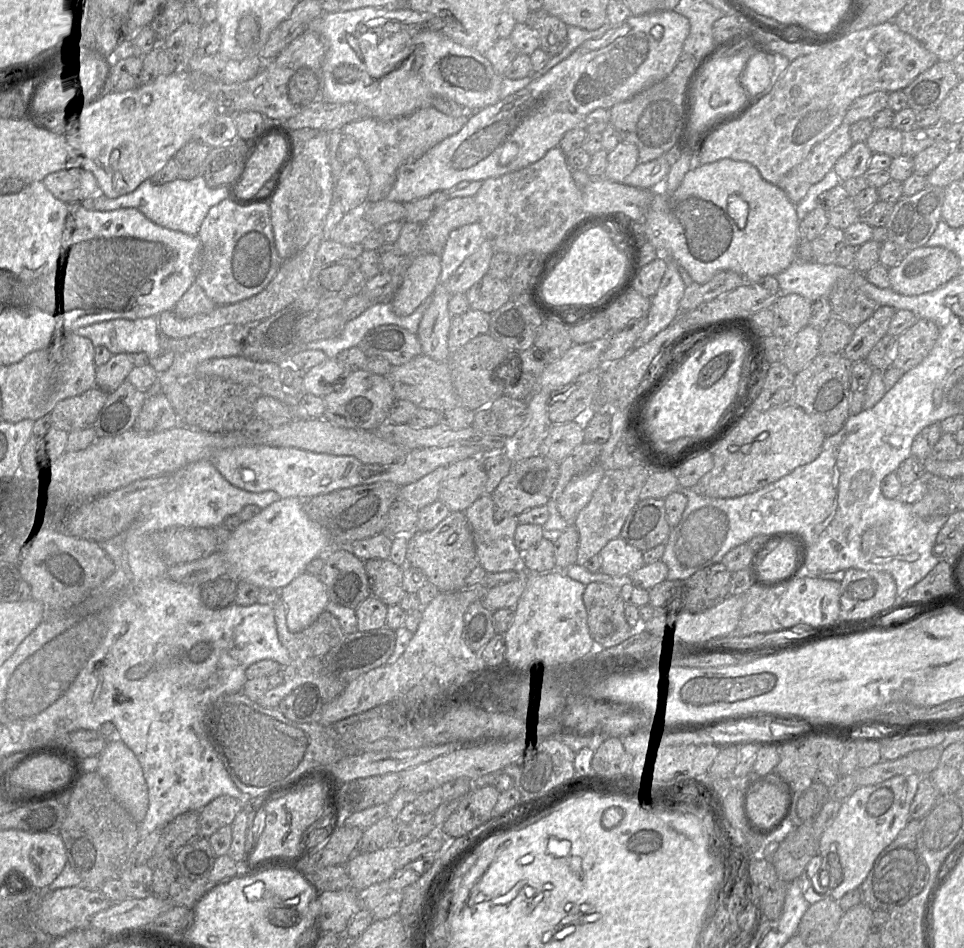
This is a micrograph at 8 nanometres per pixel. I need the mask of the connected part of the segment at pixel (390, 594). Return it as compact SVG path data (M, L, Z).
M369 559L364 562L373 596L387 606L397 605L406 595L402 585L403 568L390 559Z

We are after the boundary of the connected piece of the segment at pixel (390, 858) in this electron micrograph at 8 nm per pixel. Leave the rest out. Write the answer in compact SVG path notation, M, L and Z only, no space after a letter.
M390 845L375 852L361 853L347 862L351 888L360 891L375 883L387 881L396 871L399 849Z

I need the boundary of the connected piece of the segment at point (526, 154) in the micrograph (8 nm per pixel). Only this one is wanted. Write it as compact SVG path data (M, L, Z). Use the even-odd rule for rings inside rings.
M674 10L651 12L639 16L630 15L623 23L612 26L600 38L582 43L568 58L545 75L534 79L525 88L501 99L496 104L476 112L468 112L468 121L459 132L445 138L420 158L398 169L386 199L399 203L411 202L437 191L448 191L461 181L484 181L537 162L550 149L559 147L564 134L583 125L586 116L595 109L610 109L666 78L683 53L683 44L689 31L688 18Z

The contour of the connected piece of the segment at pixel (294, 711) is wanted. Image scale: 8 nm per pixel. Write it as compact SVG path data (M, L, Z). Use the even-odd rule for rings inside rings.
M302 684L294 688L278 704L277 709L294 722L318 722L323 706L318 688L313 684Z

